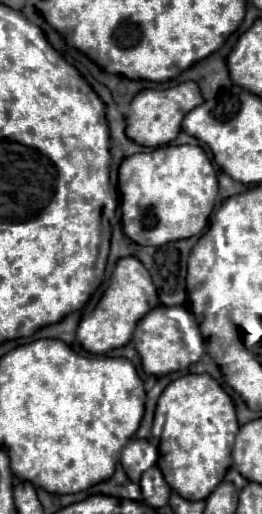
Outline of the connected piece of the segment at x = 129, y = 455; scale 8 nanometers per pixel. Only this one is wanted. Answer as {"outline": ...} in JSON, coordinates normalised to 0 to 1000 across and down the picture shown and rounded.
{"outline":[[[504,852],[473,868],[466,891],[458,891],[466,911],[481,914],[504,938],[527,938],[542,918],[588,907],[595,895],[603,895],[603,872],[588,872],[565,856],[542,856],[542,852]]]}

